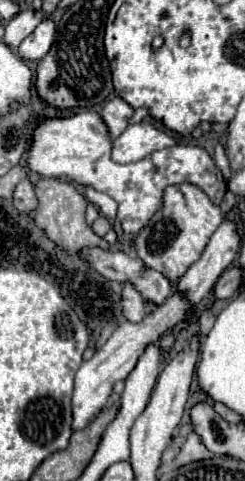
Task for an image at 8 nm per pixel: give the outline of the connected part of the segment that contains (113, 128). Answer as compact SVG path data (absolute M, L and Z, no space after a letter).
M114 97L104 105L102 119L108 125L112 139L116 139L128 127L128 121L132 115L134 115L134 109L122 97Z

